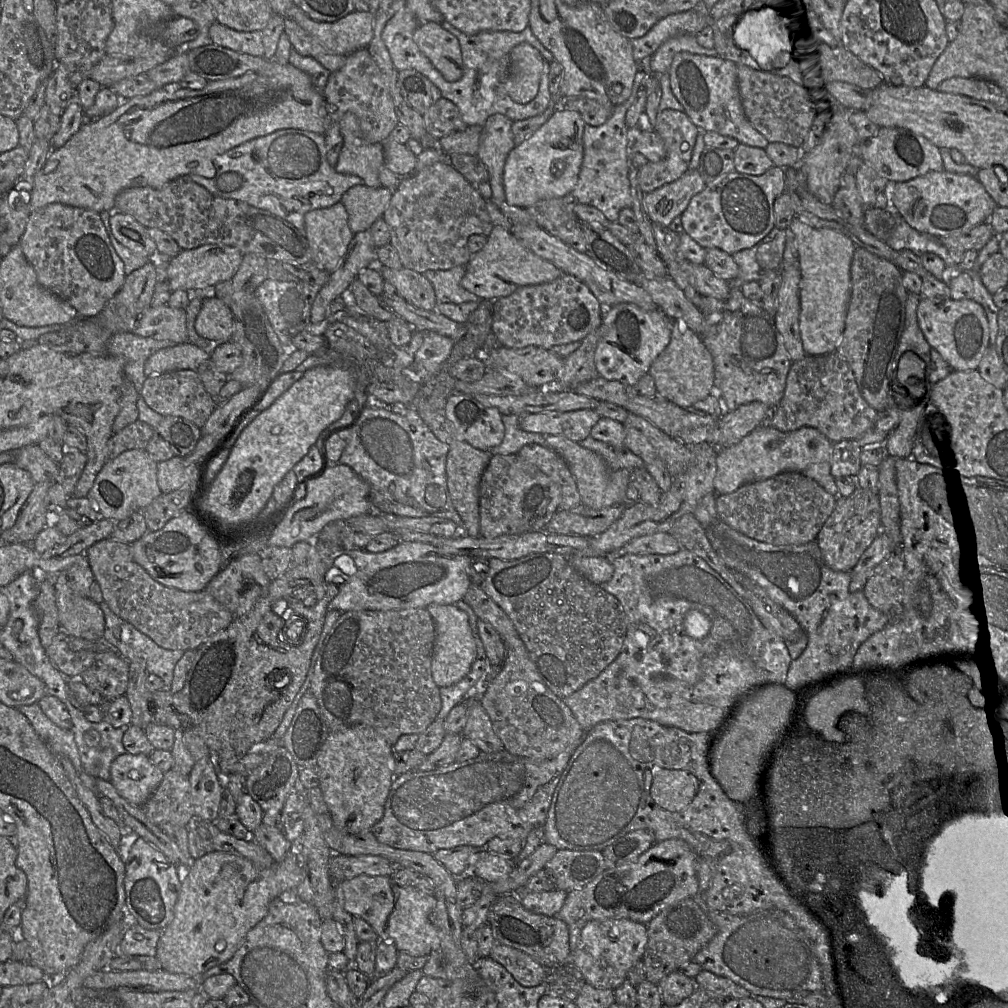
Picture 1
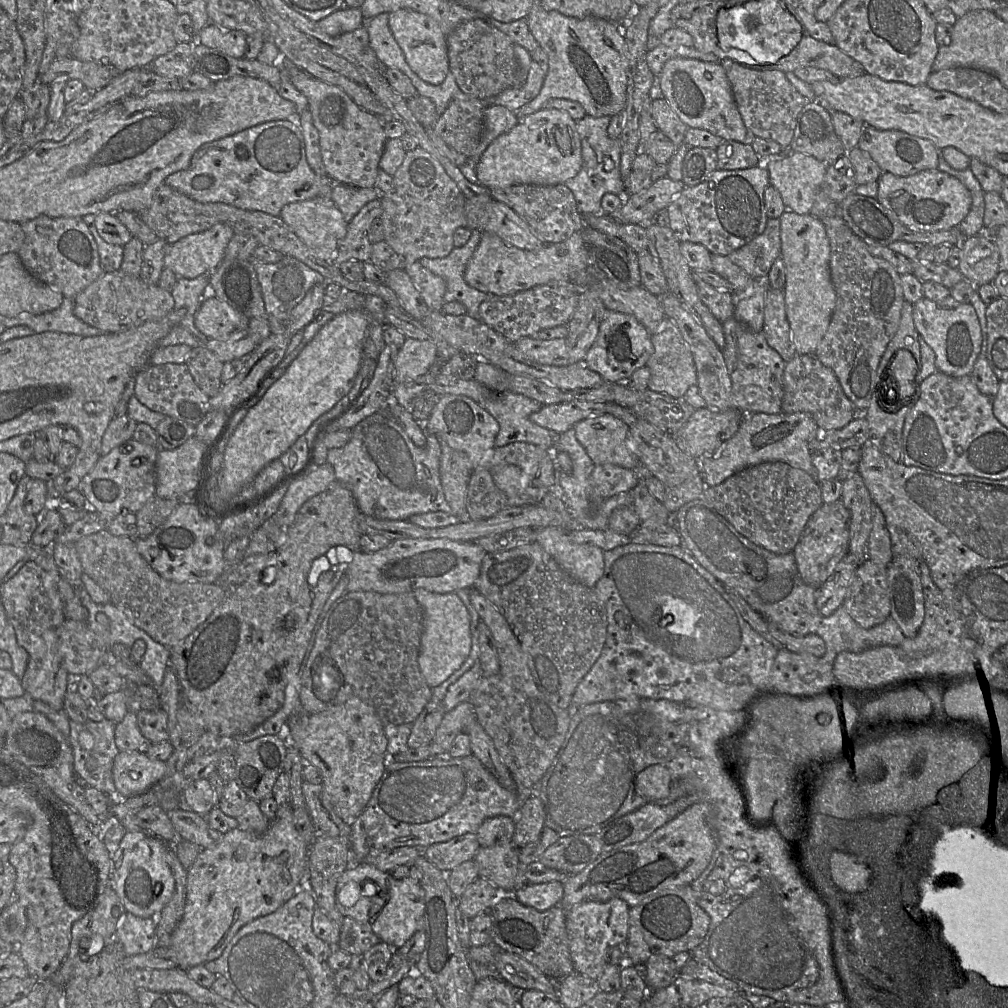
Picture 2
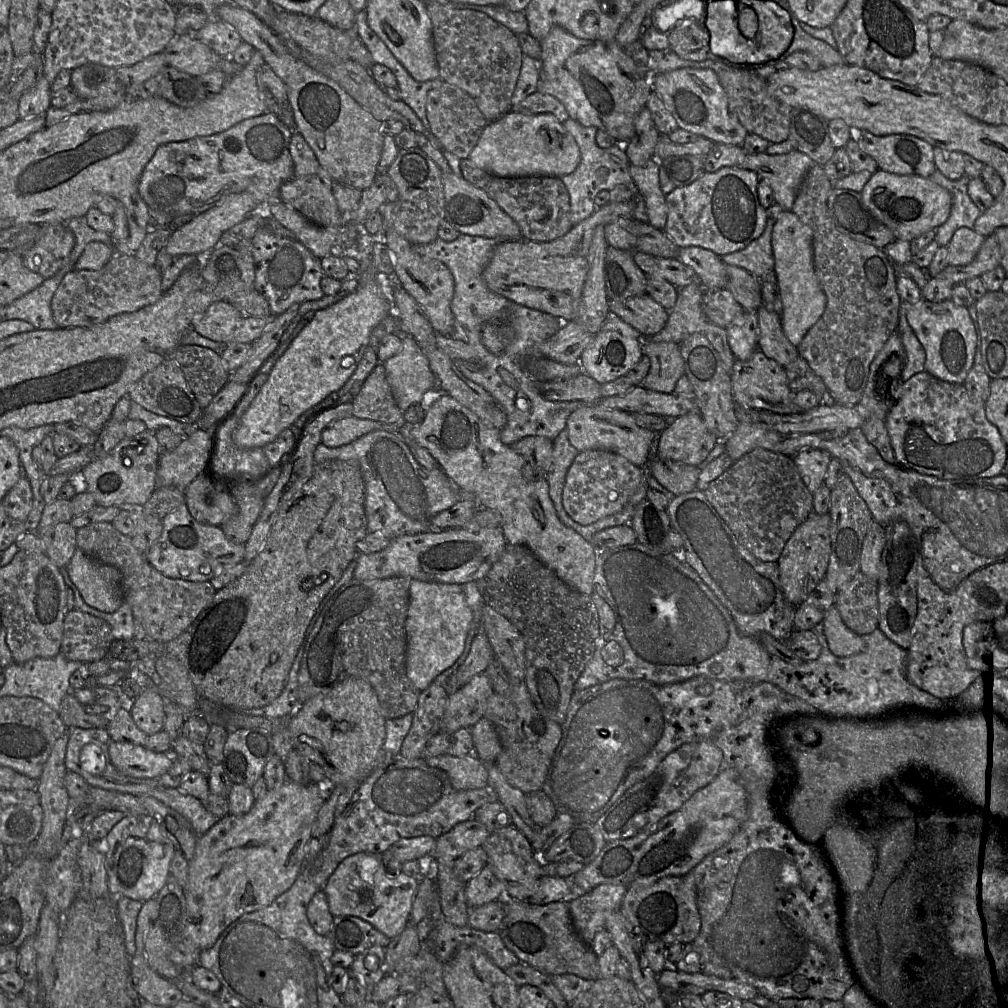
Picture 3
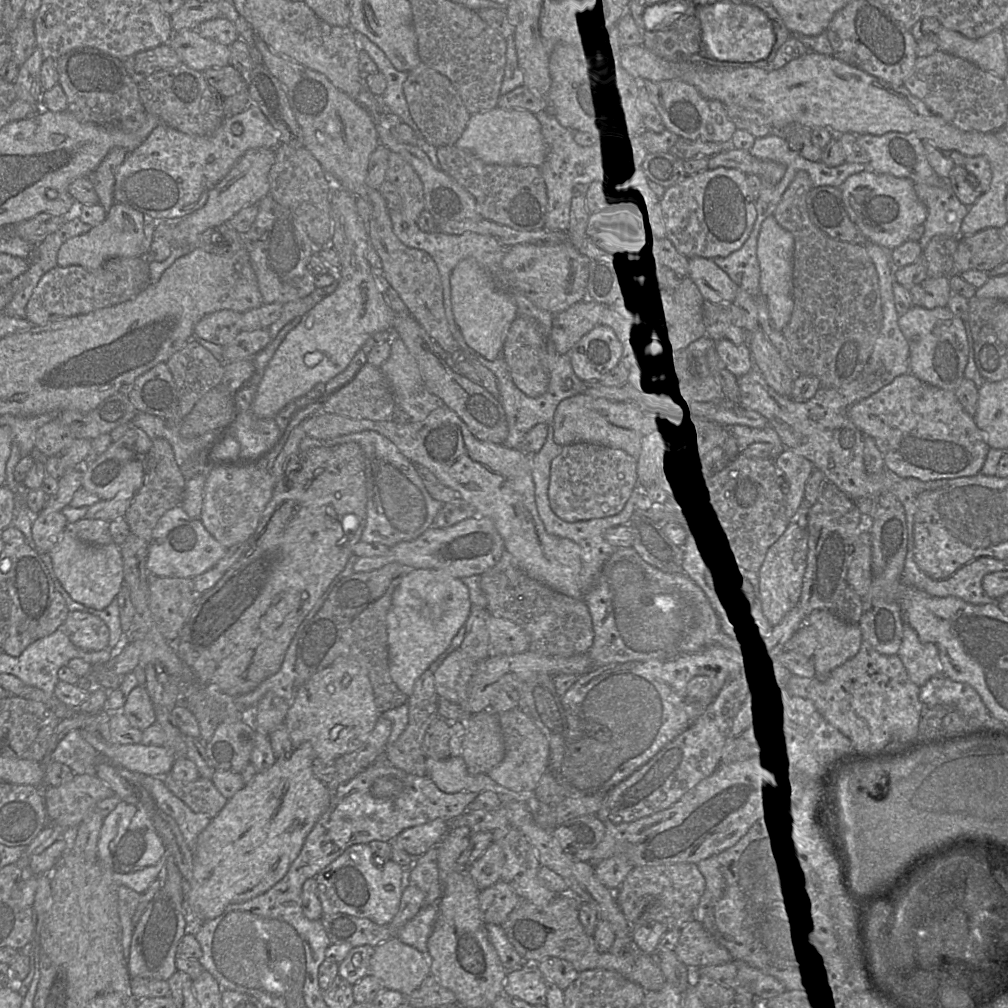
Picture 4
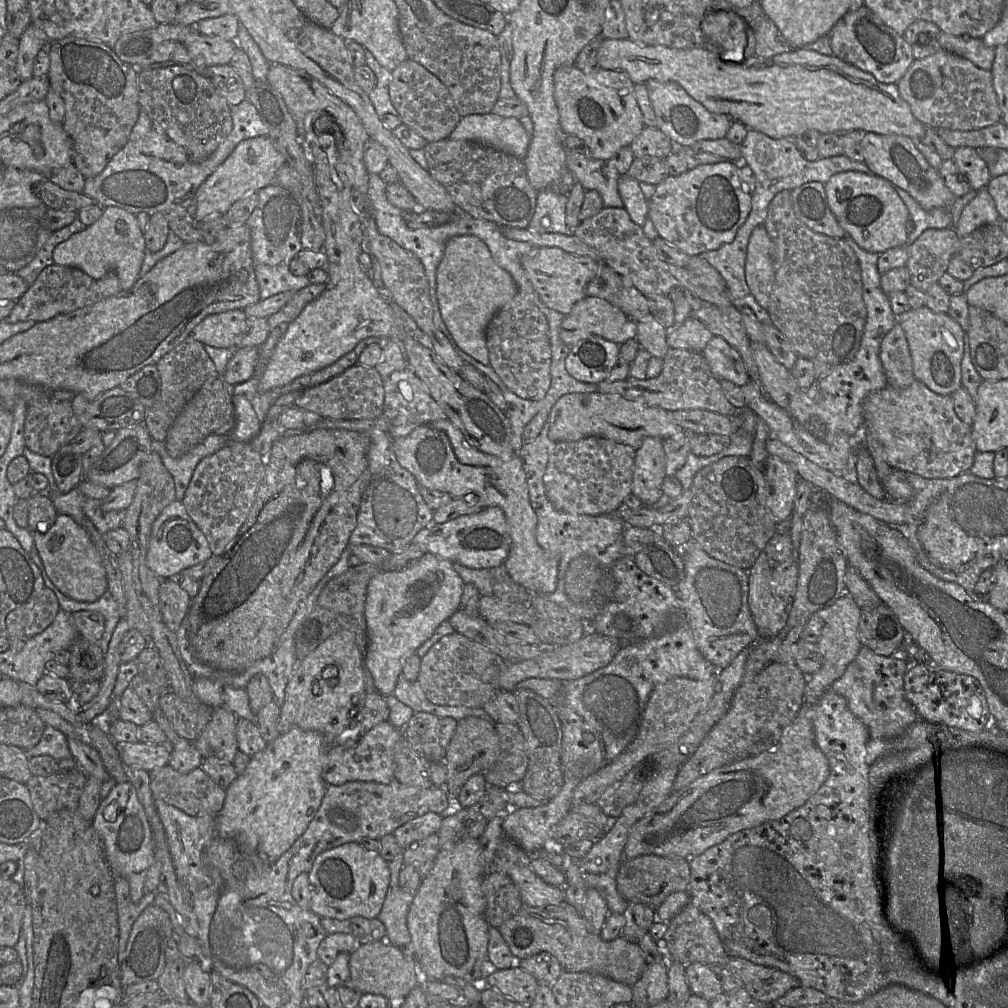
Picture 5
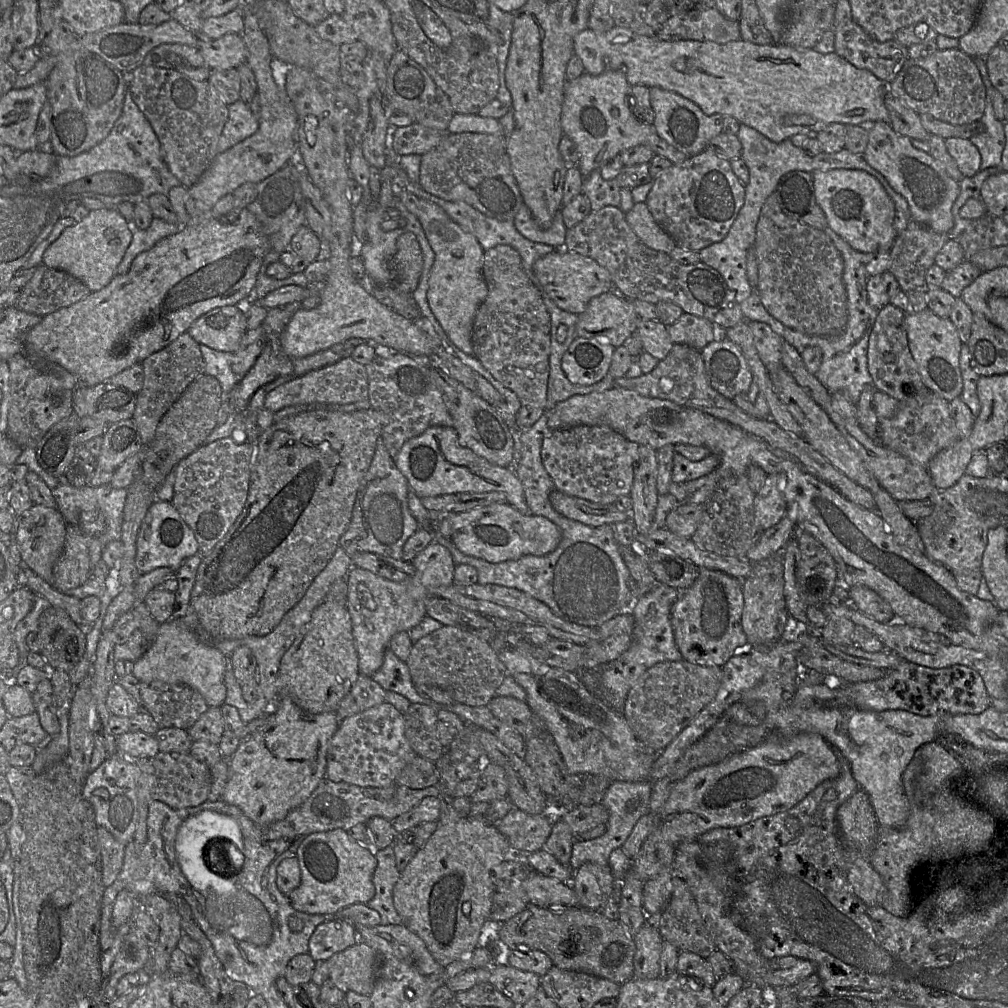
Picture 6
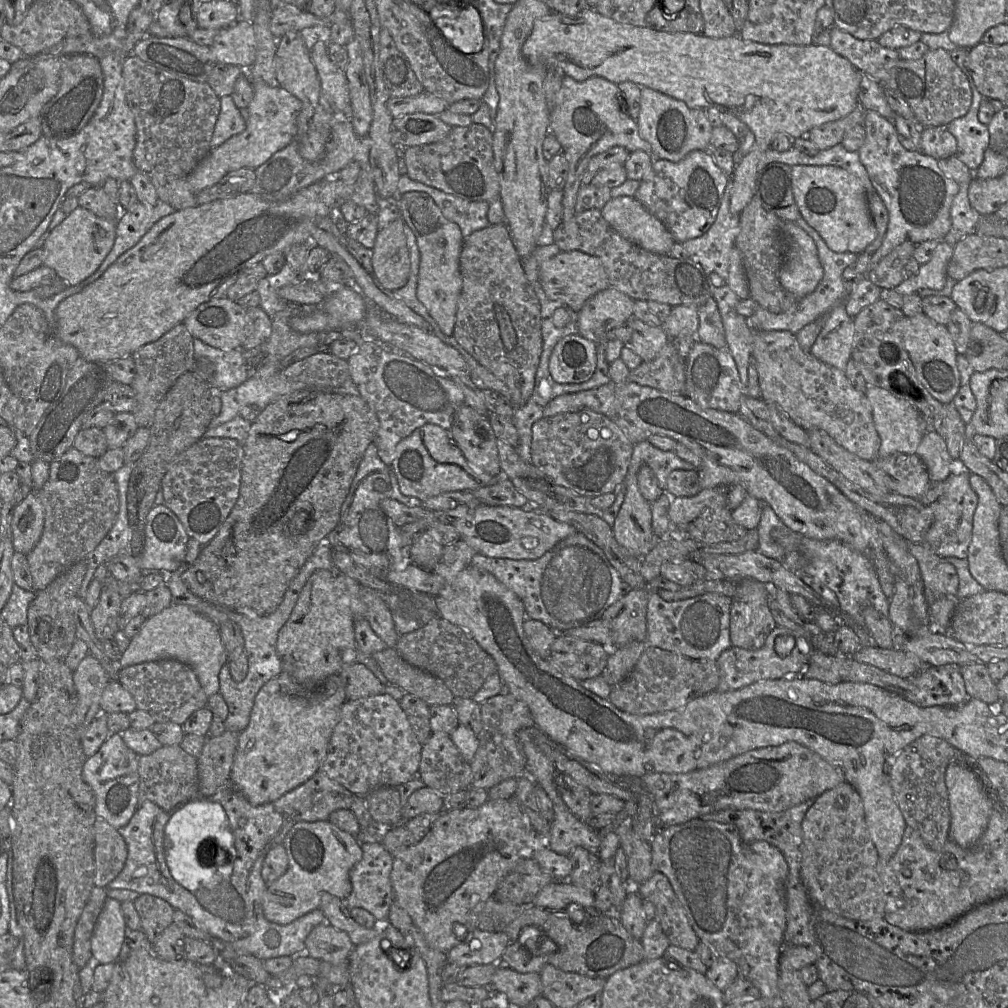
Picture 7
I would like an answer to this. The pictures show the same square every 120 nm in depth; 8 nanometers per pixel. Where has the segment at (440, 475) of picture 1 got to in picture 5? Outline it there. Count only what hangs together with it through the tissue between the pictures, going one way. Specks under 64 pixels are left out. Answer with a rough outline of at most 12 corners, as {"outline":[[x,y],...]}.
{"outline":[[374,420],[318,428],[370,437],[349,546],[393,553],[435,523],[393,439]]}

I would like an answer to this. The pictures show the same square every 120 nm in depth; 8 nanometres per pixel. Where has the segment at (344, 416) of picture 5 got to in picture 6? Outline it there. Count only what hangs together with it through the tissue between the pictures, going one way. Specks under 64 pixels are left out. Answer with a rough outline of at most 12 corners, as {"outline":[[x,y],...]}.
{"outline":[[348,357],[292,377],[266,395],[291,406],[368,401],[366,365]]}

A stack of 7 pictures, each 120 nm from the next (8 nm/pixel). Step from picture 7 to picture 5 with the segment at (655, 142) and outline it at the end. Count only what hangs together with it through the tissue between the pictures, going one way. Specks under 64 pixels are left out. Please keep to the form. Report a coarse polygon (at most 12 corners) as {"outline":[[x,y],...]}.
{"outline":[[675,82],[645,85],[657,128],[691,146],[726,137],[733,122]]}

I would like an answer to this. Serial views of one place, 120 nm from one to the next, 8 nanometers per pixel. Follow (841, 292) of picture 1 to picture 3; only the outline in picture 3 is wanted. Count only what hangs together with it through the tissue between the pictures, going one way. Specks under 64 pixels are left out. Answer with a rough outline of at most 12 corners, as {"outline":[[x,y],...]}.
{"outline":[[782,211],[772,231],[782,328],[798,347],[827,297],[813,230]]}

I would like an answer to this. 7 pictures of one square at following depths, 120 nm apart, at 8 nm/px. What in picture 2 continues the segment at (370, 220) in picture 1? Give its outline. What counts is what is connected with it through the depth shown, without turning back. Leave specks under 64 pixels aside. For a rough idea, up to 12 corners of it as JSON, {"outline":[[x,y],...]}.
{"outline":[[335,182],[331,199],[348,223],[368,202],[379,198],[376,187]]}

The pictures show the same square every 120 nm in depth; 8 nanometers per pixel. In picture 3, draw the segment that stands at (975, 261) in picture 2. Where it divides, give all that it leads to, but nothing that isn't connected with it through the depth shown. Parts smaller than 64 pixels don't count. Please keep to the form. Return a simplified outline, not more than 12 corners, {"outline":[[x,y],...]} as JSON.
{"outline":[[958,229],[947,245],[950,266],[971,263],[985,238]]}

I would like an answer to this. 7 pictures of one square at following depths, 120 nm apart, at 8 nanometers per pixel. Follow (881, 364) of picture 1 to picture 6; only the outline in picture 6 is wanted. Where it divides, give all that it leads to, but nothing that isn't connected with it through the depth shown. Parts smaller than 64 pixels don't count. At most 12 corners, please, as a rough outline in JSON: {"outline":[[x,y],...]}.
{"outline":[[776,190],[753,246],[755,291],[808,335],[845,332],[842,254]]}

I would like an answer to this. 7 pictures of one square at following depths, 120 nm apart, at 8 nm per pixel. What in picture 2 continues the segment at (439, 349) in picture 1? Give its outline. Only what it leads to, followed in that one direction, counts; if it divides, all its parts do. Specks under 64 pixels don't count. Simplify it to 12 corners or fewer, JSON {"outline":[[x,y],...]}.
{"outline":[[406,338],[395,360],[394,384],[429,373],[434,343]]}

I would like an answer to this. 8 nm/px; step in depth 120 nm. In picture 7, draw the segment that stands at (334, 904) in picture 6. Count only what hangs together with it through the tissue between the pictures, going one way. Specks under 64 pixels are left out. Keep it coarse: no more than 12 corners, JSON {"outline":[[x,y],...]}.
{"outline":[[327,821],[297,822],[265,918],[287,925],[344,899],[363,851]]}

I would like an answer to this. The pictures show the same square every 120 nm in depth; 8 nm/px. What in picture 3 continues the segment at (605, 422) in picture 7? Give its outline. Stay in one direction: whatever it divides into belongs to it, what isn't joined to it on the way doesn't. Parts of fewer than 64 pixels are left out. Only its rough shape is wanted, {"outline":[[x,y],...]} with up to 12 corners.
{"outline":[[604,450],[579,452],[562,493],[585,526],[620,512],[642,468]]}

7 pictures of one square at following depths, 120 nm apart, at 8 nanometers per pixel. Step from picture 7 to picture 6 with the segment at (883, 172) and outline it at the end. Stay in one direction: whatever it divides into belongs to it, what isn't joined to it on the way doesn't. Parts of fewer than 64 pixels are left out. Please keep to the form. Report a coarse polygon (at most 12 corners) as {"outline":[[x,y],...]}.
{"outline":[[879,121],[863,157],[907,200],[912,222],[952,230],[960,185]]}

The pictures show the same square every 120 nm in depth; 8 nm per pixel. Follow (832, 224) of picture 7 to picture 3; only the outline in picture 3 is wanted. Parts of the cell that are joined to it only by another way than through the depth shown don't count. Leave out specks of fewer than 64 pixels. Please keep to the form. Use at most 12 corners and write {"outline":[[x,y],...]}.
{"outline":[[880,169],[860,194],[896,240],[944,224],[951,193]]}

